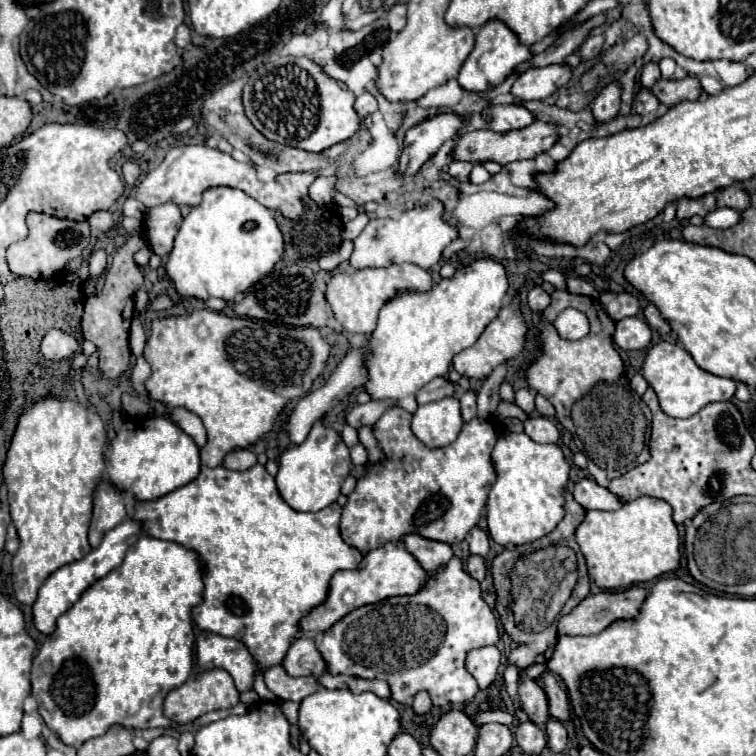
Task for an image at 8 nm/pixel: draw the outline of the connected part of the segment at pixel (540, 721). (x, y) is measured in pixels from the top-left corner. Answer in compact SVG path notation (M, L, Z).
M528 678L518 684L518 692L520 692L522 708L528 714L530 722L534 722L536 726L544 726L550 720L546 690L542 686L538 686L536 680Z

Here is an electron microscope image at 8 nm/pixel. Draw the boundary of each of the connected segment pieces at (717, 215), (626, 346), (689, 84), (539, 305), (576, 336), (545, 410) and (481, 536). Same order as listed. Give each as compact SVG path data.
M718 208L714 212L710 212L704 218L704 224L710 228L732 228L740 222L742 214L738 210L728 210L728 208Z
M636 316L632 318L622 318L616 322L616 332L614 332L614 342L622 350L642 350L650 344L652 340L652 330L648 324Z
M684 76L680 80L658 80L652 86L652 94L660 104L670 108L684 100L698 100L702 96L702 86L694 76Z
M534 286L528 290L528 308L534 312L542 312L548 306L548 292L540 286Z
M567 308L554 321L560 337L567 340L580 340L588 334L588 318L575 308Z
M536 394L536 410L538 410L538 414L542 414L542 416L554 418L554 406L552 406L544 396L540 396L540 394Z
M478 526L470 532L470 554L476 554L480 558L486 558L488 556L488 550L490 550L490 544L488 544L488 536L484 530L480 530Z

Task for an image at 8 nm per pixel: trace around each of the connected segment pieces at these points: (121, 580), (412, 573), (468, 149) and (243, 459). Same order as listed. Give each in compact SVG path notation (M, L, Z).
M140 536L130 548L128 554L124 556L122 564L112 570L110 574L106 574L104 578L96 580L88 590L82 592L82 596L78 598L78 602L66 610L58 622L56 622L56 630L44 640L44 644L38 650L36 656L36 666L42 662L52 662L52 672L42 674L38 672L38 668L34 668L32 672L32 696L38 702L38 714L44 718L46 726L66 744L66 746L74 746L80 748L86 740L96 738L100 734L104 734L110 726L118 724L124 726L128 730L142 730L142 728L168 728L170 720L164 716L164 698L170 690L180 688L192 670L192 644L194 644L194 630L192 630L192 616L190 616L190 608L202 602L202 574L200 574L200 564L198 564L198 556L196 552L176 544L176 542L166 542L166 540L158 540L158 538L150 538L150 536Z
M388 542L382 548L370 550L358 568L354 570L338 570L328 586L328 596L320 606L314 606L310 612L306 612L300 622L298 628L300 632L316 632L316 634L324 634L326 630L330 630L336 622L340 622L340 618L344 618L348 612L366 606L366 604L376 604L382 602L386 598L392 596L406 596L406 594L416 594L418 590L424 588L424 584L428 582L428 574L422 570L422 566L418 564L418 560L406 552L402 542Z
M536 120L534 124L522 128L522 130L510 130L510 132L494 132L490 128L484 130L472 130L466 134L460 134L454 148L452 148L452 158L456 160L466 160L466 162L498 162L502 166L524 160L524 158L534 158L540 152L546 152L554 142L558 140L558 126L554 124L544 124Z
M232 450L224 458L224 468L228 470L248 470L256 464L256 454L250 450Z

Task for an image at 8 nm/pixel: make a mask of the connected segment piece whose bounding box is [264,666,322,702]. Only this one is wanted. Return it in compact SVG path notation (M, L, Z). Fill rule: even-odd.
M272 666L264 674L266 686L276 694L280 700L292 700L292 702L302 702L308 694L314 694L320 690L320 682L316 676L306 676L306 678L292 678L284 672L282 666Z

